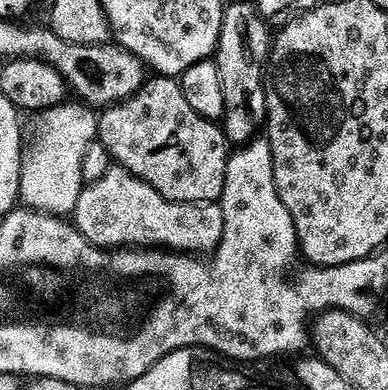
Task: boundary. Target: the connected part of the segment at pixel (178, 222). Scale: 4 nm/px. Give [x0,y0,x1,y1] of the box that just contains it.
[75,167,225,255]

